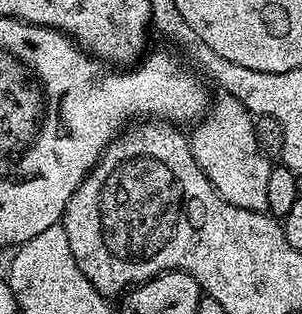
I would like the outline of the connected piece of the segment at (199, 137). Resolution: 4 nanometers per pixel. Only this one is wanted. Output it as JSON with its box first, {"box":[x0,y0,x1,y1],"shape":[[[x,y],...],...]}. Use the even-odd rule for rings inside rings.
{"box":[189,94,272,212],"shape":[[[218,94],[206,109],[206,115],[193,125],[189,133],[190,149],[204,174],[219,196],[232,206],[253,212],[266,212],[268,206],[268,174],[272,162],[260,154],[254,133],[255,117],[236,98]]]}

